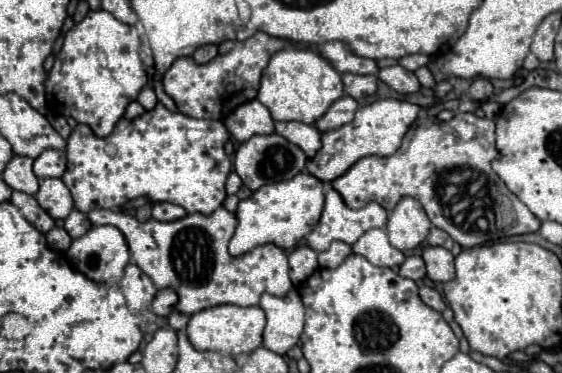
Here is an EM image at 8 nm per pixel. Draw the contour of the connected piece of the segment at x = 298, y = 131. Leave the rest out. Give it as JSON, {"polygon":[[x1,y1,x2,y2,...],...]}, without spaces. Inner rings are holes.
{"polygon":[[276,122,274,126,280,136,300,146,308,154,308,158,312,158,320,150,320,130,316,130,316,126,308,126,302,122]]}

